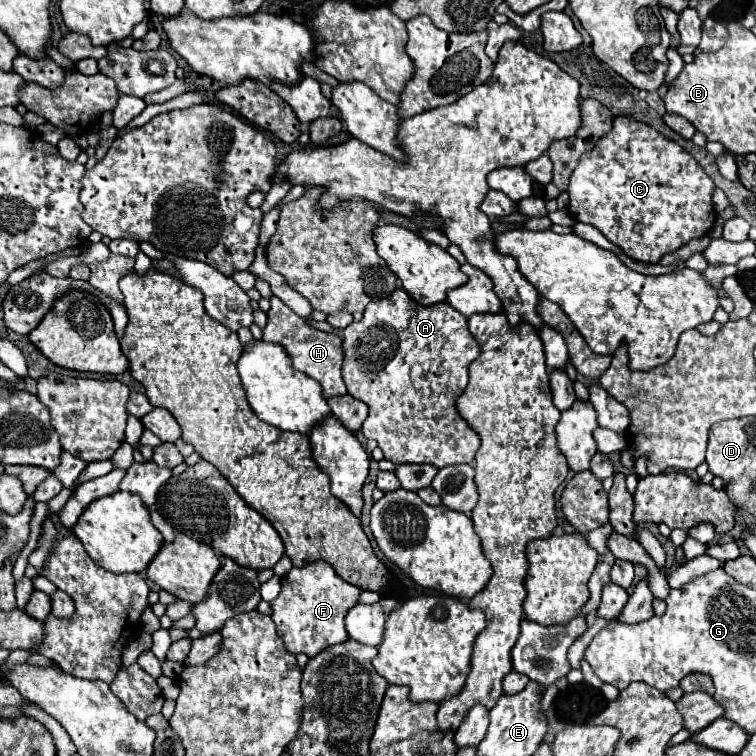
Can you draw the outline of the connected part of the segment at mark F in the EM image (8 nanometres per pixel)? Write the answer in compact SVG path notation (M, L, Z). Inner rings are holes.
M324 561L294 567L282 579L280 595L270 603L272 621L276 623L278 635L284 641L284 649L292 655L304 653L308 657L316 657L322 649L332 647L336 643L344 643L348 639L344 617L348 609L358 603L358 597L360 589L338 577L336 571Z

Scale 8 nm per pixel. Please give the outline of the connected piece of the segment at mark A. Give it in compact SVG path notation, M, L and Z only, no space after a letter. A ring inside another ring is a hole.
M396 289L384 301L372 301L364 309L360 321L352 321L344 329L342 339L344 363L342 375L348 393L370 407L370 415L362 425L366 439L376 439L384 451L384 459L404 463L426 463L436 469L458 463L472 463L480 447L480 437L466 425L456 411L456 399L468 385L468 365L480 355L480 347L468 331L466 317L452 309L448 303L432 307L416 305L404 289Z

